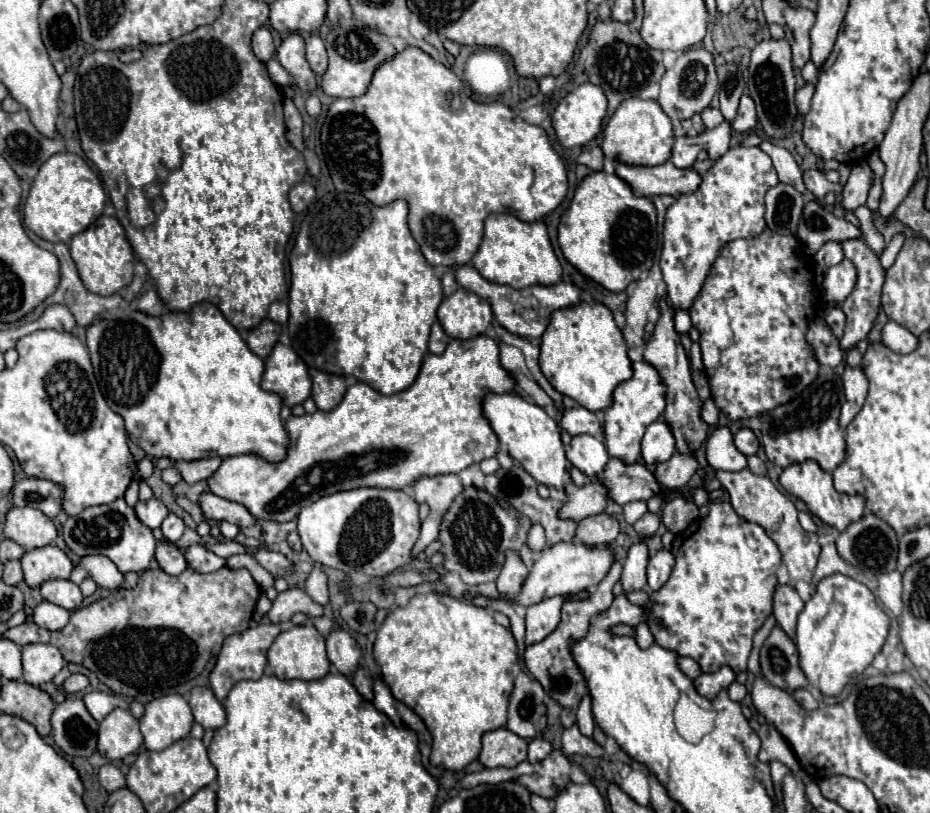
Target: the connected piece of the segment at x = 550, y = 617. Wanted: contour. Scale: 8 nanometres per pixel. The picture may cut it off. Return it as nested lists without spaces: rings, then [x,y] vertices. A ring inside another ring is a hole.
[[[558,595],[544,599],[544,603],[534,603],[526,609],[526,645],[538,643],[548,637],[560,623],[560,609],[564,601],[572,597]]]

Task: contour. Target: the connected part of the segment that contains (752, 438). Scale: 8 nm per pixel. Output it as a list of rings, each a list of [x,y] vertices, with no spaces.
[[[742,427],[742,429],[734,435],[734,445],[736,445],[736,449],[738,449],[740,453],[744,453],[746,457],[748,457],[748,455],[756,455],[756,451],[758,451],[758,447],[760,447],[756,435],[754,435],[750,429],[746,429],[746,427]]]

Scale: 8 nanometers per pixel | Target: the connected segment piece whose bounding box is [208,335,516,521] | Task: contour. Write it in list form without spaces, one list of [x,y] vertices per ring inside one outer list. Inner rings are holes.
[[[476,337],[476,339],[468,339],[468,341],[458,341],[458,339],[452,339],[446,347],[446,351],[442,355],[432,355],[428,353],[424,363],[422,363],[422,369],[420,369],[420,375],[418,379],[404,391],[400,393],[394,393],[394,395],[382,395],[378,391],[374,391],[370,385],[358,381],[354,383],[352,387],[348,387],[342,403],[324,413],[324,411],[316,411],[312,415],[302,415],[302,417],[290,417],[286,421],[286,433],[288,433],[288,451],[286,451],[286,457],[280,461],[280,463],[270,463],[266,459],[262,459],[260,455],[256,453],[246,453],[246,455],[236,455],[236,457],[228,457],[222,461],[220,469],[208,479],[208,485],[212,489],[212,493],[216,493],[218,497],[224,497],[228,501],[236,501],[236,503],[242,503],[248,507],[248,511],[256,517],[256,519],[272,519],[272,521],[290,521],[294,519],[298,513],[300,513],[300,507],[304,505],[310,505],[314,503],[318,497],[324,497],[324,495],[330,495],[330,493],[338,493],[338,491],[346,491],[346,489],[356,489],[356,487],[390,487],[390,489],[404,489],[408,487],[410,483],[414,483],[418,477],[422,475],[440,475],[440,473],[458,473],[462,469],[466,469],[468,465],[472,463],[480,463],[484,459],[490,459],[496,455],[498,451],[498,437],[494,433],[494,429],[490,427],[490,421],[484,417],[484,411],[482,411],[482,401],[486,395],[490,393],[514,393],[516,391],[516,381],[510,377],[510,373],[502,367],[500,363],[500,343],[496,339],[490,339],[490,337]],[[470,443],[476,443],[474,449],[468,449]]]

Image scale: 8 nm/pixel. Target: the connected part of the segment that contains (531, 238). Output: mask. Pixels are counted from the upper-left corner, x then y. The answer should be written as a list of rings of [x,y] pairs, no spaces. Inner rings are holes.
[[[492,213],[484,221],[482,243],[472,257],[474,269],[494,283],[524,289],[528,285],[554,285],[562,277],[562,267],[550,245],[546,225],[542,221],[520,221],[510,213]]]

